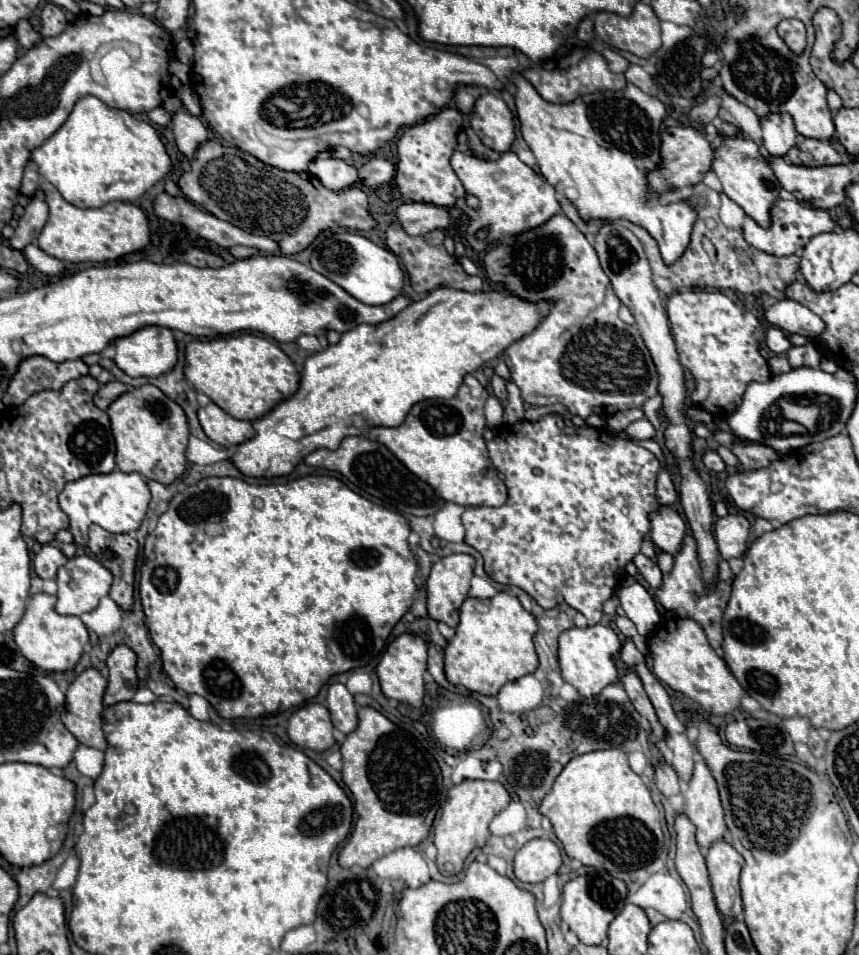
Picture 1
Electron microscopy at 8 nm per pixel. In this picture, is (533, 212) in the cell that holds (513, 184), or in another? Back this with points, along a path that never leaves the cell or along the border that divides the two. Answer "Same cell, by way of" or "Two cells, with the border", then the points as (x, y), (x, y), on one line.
Same cell, by way of (529, 189), (531, 205)

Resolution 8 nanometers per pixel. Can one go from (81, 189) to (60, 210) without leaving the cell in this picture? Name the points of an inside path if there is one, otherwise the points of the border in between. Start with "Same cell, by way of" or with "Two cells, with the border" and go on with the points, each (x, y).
Two cells, with the border (42, 179), (53, 184), (61, 193), (61, 196), (66, 201), (69, 201), (69, 204), (73, 204), (77, 208), (98, 208), (114, 201), (137, 202)

